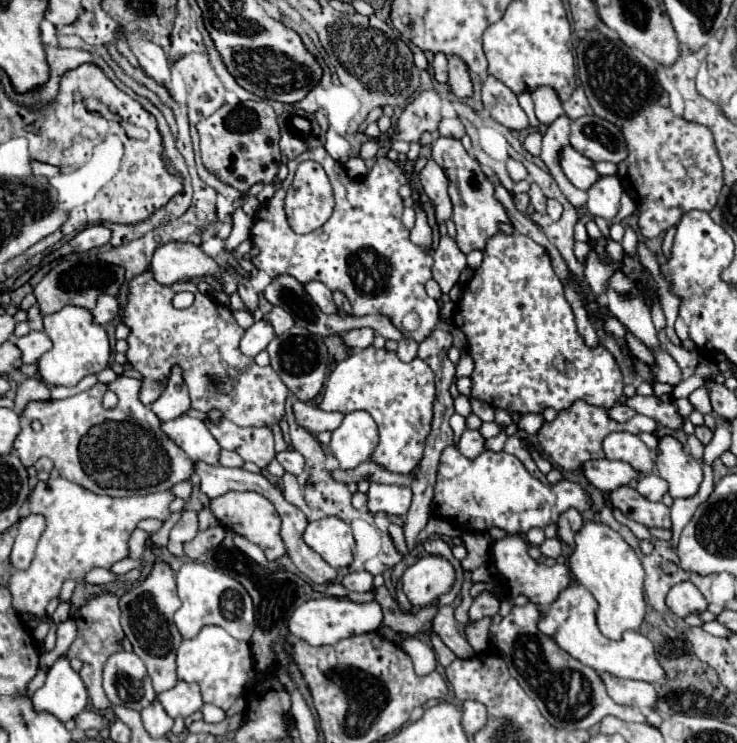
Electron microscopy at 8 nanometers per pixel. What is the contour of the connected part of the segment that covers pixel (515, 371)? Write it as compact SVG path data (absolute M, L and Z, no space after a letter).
M497 234L487 242L483 264L475 270L463 300L457 304L453 322L463 322L461 330L469 340L469 354L475 360L473 398L479 398L509 414L543 412L547 406L565 410L575 400L591 402L593 406L611 408L623 394L623 374L605 346L589 348L581 334L575 334L575 318L563 294L563 282L555 276L547 252L523 234Z

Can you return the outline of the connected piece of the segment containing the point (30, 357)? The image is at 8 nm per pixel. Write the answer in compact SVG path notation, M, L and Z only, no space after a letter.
M29 332L27 336L17 340L17 346L23 352L23 362L35 364L53 344L45 332Z

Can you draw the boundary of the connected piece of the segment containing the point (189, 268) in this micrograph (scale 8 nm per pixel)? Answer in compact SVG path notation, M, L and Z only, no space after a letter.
M167 242L155 250L151 268L149 268L159 284L171 286L179 280L213 276L223 282L225 270L207 256L199 246L189 242Z

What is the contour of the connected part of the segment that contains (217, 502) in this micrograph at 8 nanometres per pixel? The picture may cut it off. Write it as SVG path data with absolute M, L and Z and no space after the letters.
M227 492L219 498L213 498L209 508L225 528L245 536L249 542L263 548L269 562L275 562L287 554L285 544L279 534L281 532L281 518L279 518L277 510L273 508L273 504L265 496L255 494L255 492Z

